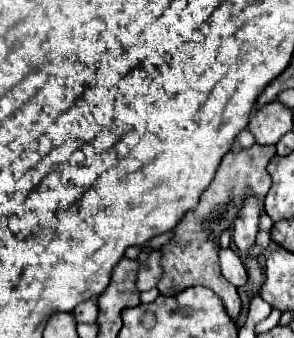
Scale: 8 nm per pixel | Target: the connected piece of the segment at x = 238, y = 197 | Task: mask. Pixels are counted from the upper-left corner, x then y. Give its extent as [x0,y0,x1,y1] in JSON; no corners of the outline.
[158,144,276,318]

